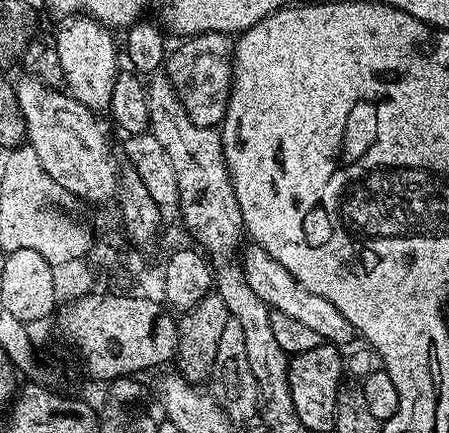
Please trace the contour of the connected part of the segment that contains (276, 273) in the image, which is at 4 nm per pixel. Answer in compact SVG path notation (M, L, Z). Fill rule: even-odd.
M256 243L247 245L240 256L240 263L246 282L253 289L263 303L266 303L270 310L285 313L286 316L293 317L295 321L300 321L309 329L313 329L318 334L321 341L333 345L337 348L344 348L351 338L354 338L354 331L350 320L342 316L342 312L335 308L334 304L327 301L324 296L317 296L311 293L308 288L294 280L294 276L282 267L265 249Z

